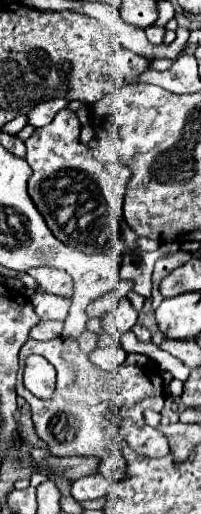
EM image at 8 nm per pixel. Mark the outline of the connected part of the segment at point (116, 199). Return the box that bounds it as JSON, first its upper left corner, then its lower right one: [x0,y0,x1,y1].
[27,110,179,298]

